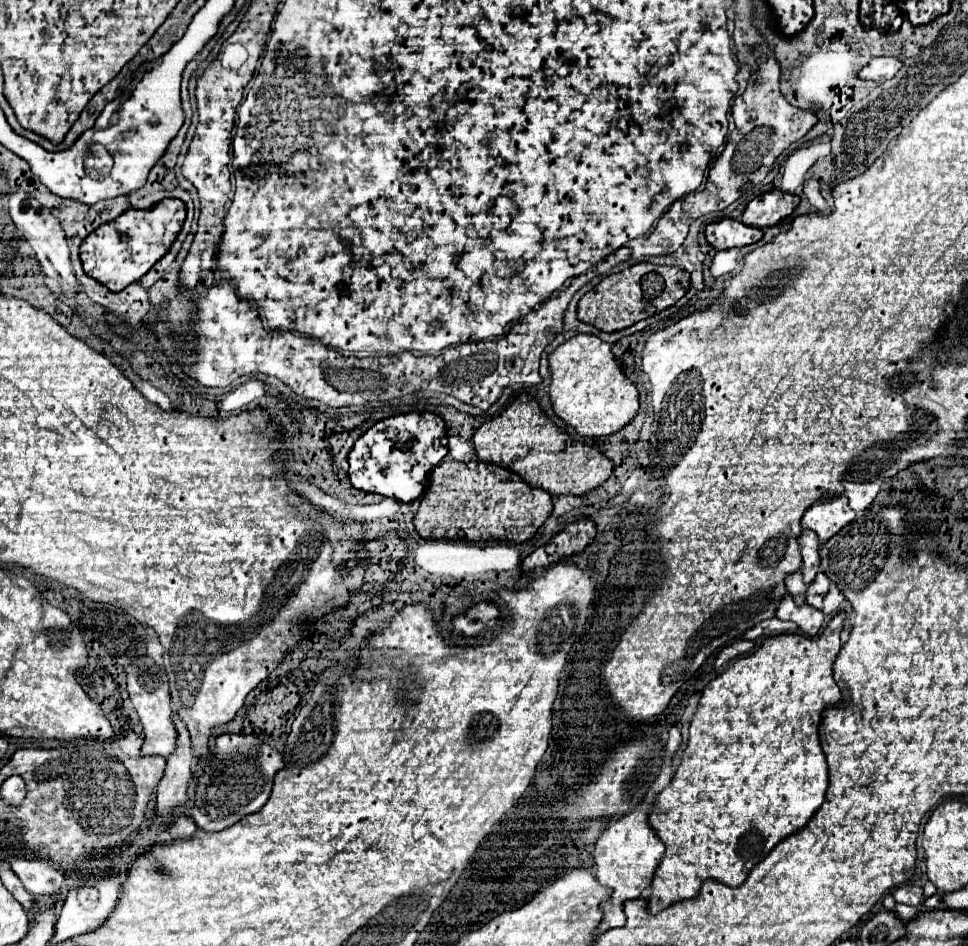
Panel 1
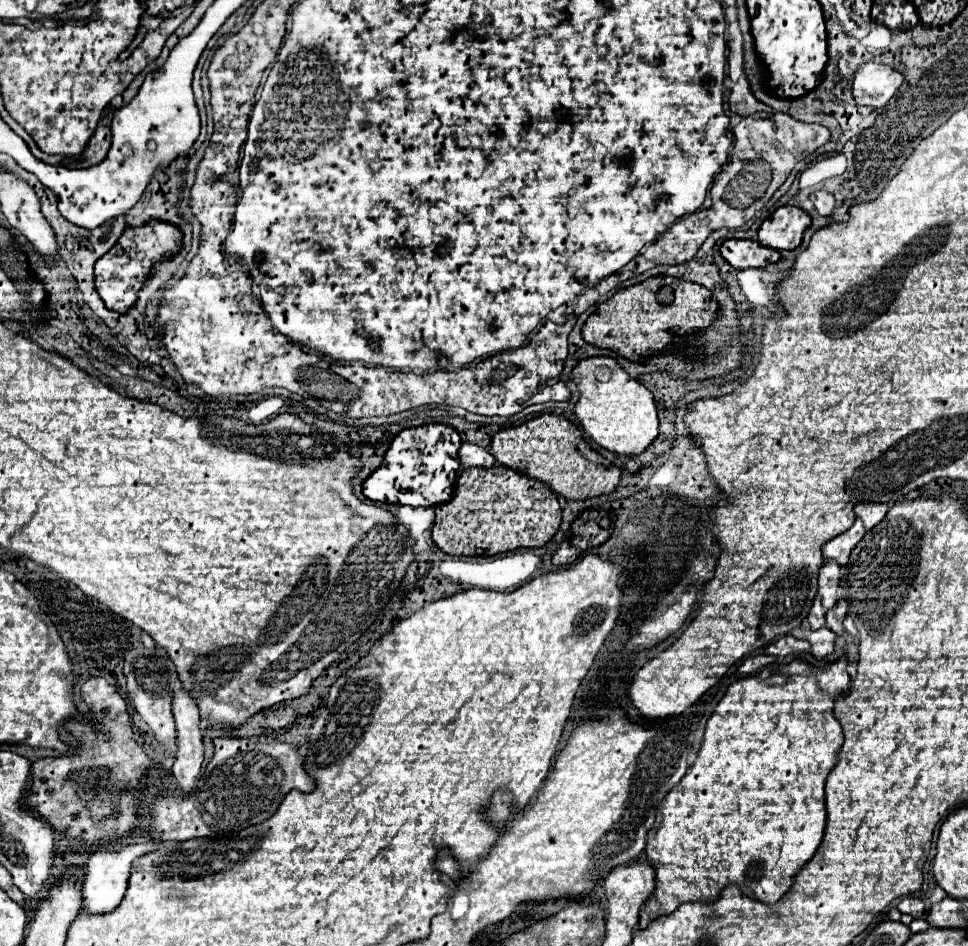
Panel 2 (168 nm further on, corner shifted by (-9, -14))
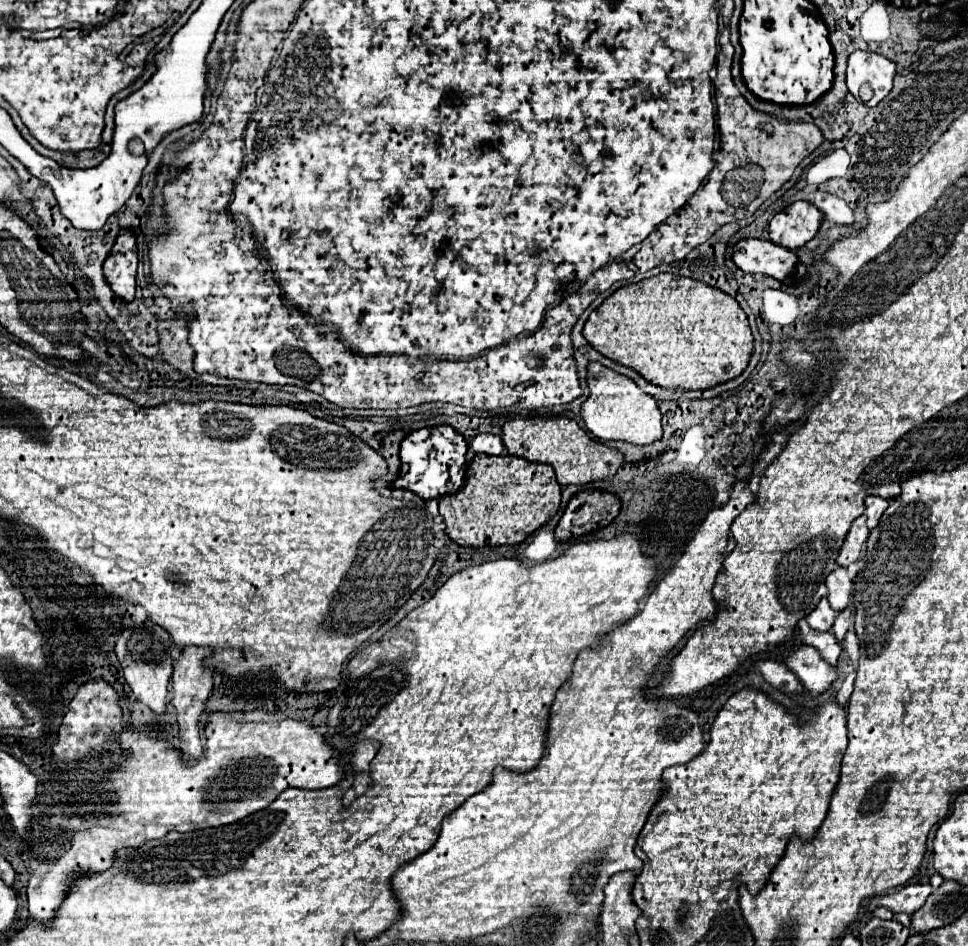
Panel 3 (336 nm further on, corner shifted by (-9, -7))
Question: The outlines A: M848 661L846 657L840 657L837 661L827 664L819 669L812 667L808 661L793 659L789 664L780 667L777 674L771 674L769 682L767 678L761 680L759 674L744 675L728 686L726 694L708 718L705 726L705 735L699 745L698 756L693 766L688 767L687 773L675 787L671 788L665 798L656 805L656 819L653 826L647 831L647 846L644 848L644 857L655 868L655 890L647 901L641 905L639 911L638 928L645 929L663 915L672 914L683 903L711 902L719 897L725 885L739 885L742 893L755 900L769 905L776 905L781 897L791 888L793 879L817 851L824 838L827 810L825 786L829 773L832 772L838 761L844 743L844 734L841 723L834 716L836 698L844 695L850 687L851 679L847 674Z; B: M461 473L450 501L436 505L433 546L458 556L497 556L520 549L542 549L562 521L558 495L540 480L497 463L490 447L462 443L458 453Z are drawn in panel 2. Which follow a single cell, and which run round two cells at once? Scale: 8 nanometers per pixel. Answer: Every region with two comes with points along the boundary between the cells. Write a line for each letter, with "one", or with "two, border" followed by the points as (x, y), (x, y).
A: one
B: two, border (496, 464), (491, 467), (473, 466), (461, 470)

